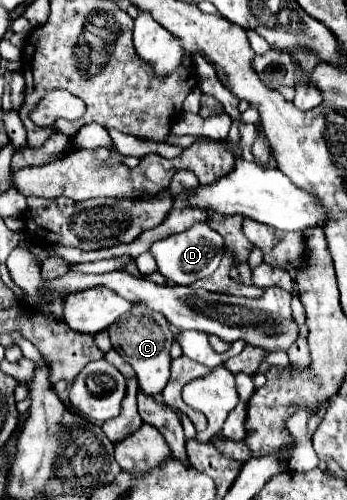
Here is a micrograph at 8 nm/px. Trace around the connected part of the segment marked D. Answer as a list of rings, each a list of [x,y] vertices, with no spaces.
[[[199,222],[199,224],[195,224],[193,228],[189,228],[181,234],[173,234],[169,238],[155,242],[151,246],[151,254],[157,260],[159,272],[167,280],[173,280],[181,286],[189,286],[199,278],[211,276],[217,270],[221,258],[225,256],[225,250],[223,250],[223,238],[215,230],[211,230],[205,222]]]

